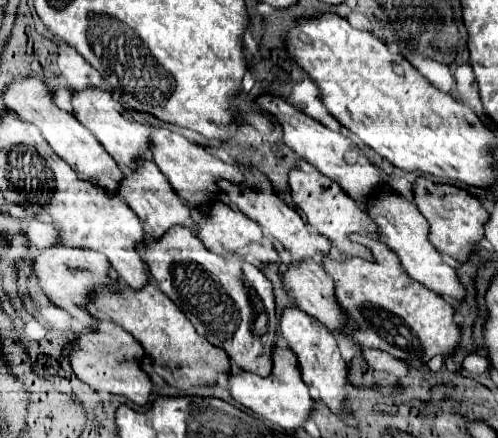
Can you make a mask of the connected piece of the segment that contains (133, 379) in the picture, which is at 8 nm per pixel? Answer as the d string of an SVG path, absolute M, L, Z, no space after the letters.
M97 319L97 327L97 333L83 335L71 351L71 365L75 375L95 391L123 395L129 401L145 407L149 403L149 395L153 393L153 381L141 369L141 361L145 359L143 345L113 321Z

